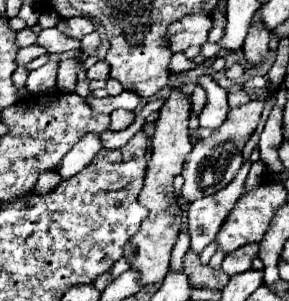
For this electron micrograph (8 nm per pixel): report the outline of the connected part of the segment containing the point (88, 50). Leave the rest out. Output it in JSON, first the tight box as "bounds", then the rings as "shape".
{"bounds":[80,32,100,56],"shape":[[[92,32],[92,34],[88,34],[88,36],[84,36],[82,40],[80,40],[80,50],[82,50],[82,54],[84,56],[90,56],[90,54],[94,54],[96,52],[96,48],[98,48],[98,44],[100,44],[100,36],[96,34],[96,32]]]}

